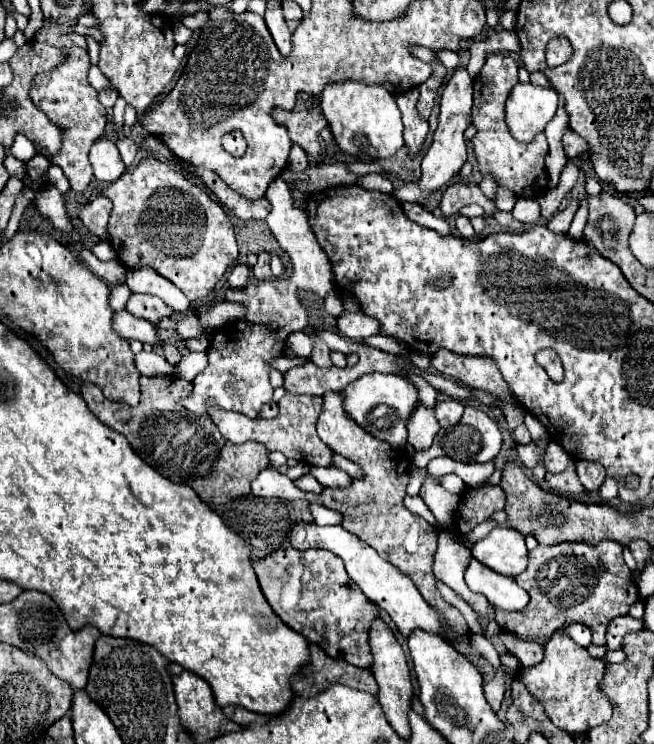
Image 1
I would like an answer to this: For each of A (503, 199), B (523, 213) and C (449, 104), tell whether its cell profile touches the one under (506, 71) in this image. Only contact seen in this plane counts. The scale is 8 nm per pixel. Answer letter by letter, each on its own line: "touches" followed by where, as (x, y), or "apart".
A: touches (509, 189)
B: touches (527, 197)
C: touches (472, 102)

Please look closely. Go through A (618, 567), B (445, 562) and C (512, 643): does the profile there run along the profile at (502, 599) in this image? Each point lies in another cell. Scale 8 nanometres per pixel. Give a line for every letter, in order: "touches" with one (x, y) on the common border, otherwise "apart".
A: touches (523, 590)
B: touches (471, 589)
C: apart

